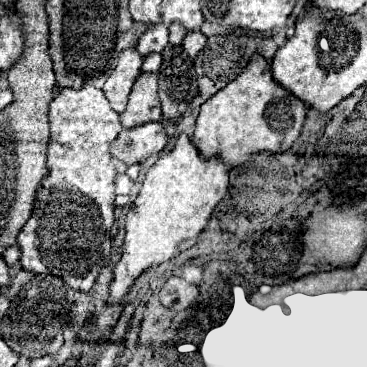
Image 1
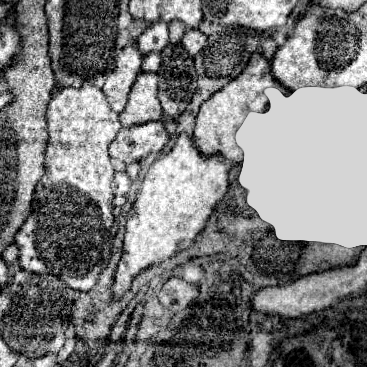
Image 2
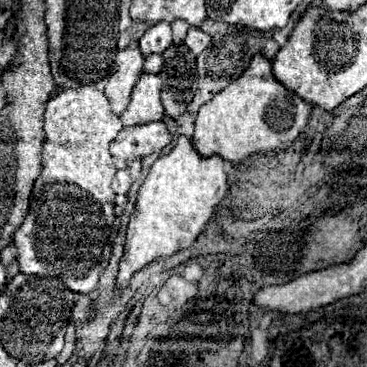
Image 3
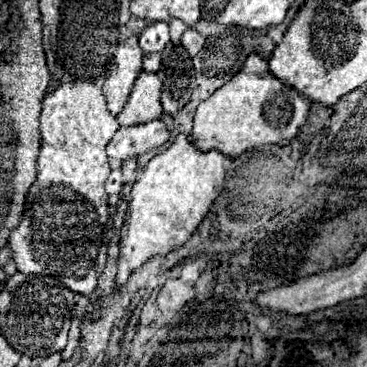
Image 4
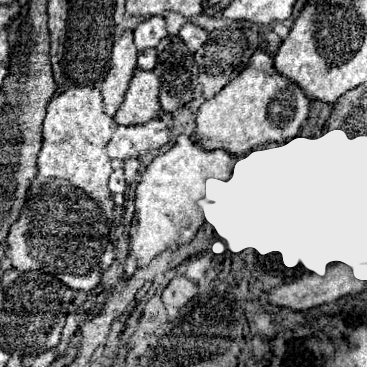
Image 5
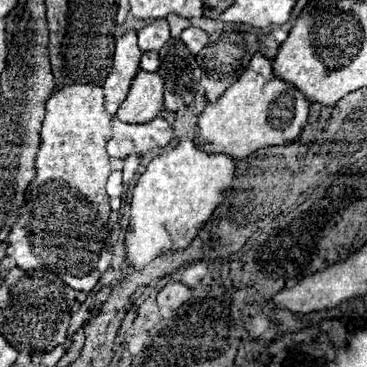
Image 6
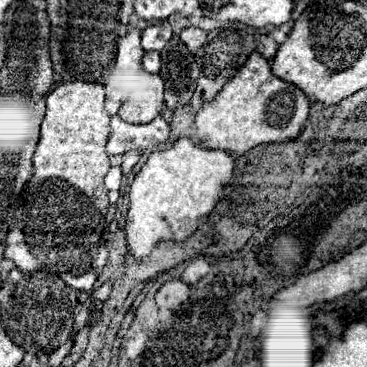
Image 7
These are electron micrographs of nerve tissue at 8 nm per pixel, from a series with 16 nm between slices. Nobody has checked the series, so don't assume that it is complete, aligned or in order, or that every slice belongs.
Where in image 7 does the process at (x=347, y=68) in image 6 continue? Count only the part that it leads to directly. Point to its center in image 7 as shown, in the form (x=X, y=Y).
(x=337, y=51)

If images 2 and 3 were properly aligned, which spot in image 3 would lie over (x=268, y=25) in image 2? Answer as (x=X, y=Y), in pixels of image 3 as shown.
(x=270, y=26)

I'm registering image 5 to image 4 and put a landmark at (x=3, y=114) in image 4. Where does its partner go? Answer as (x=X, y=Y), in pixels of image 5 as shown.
(x=8, y=118)

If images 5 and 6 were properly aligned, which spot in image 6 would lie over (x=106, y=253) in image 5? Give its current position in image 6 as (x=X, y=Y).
(x=102, y=258)

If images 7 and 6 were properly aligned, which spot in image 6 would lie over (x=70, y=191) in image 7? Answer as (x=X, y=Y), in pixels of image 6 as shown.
(x=72, y=193)

